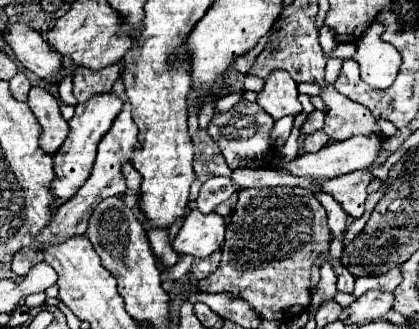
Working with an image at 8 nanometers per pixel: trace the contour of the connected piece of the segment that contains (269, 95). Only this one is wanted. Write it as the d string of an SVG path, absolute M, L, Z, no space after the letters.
M274 71L264 85L264 91L258 93L258 105L274 119L282 119L286 115L302 113L302 105L298 101L296 81L286 71Z

